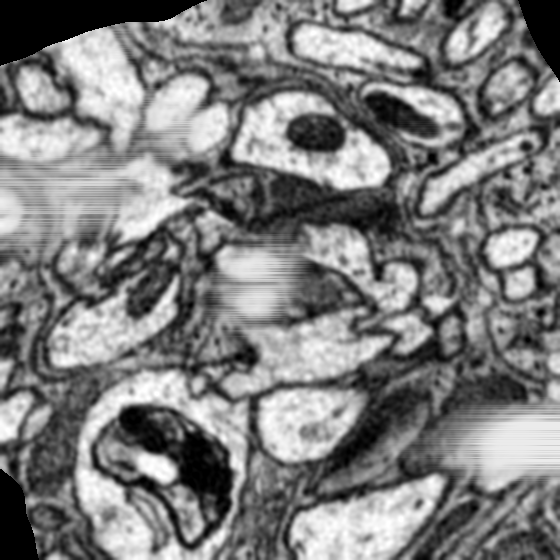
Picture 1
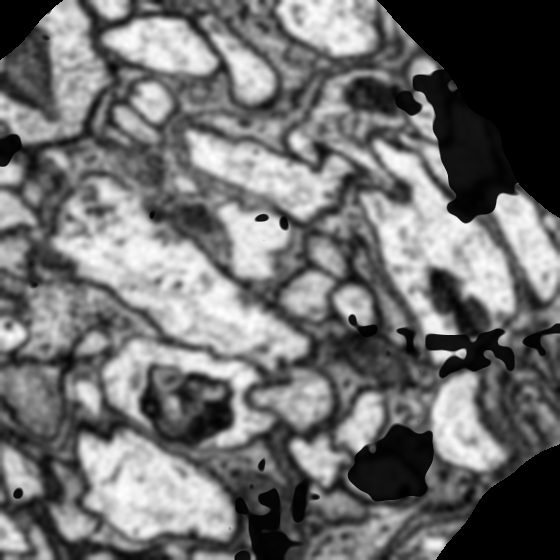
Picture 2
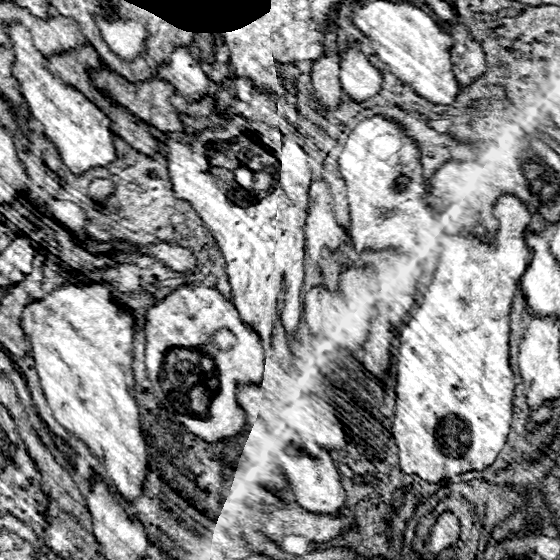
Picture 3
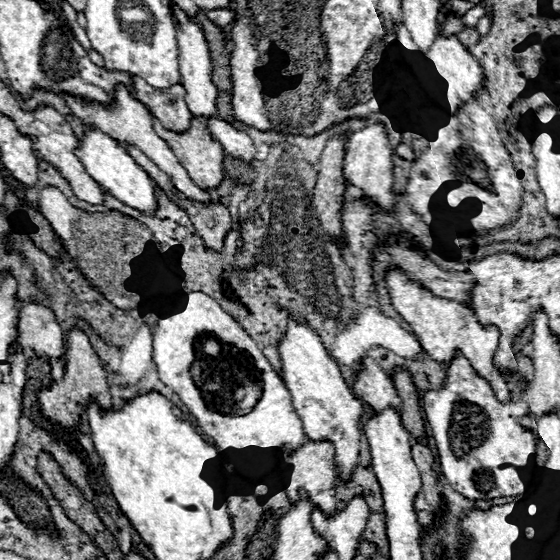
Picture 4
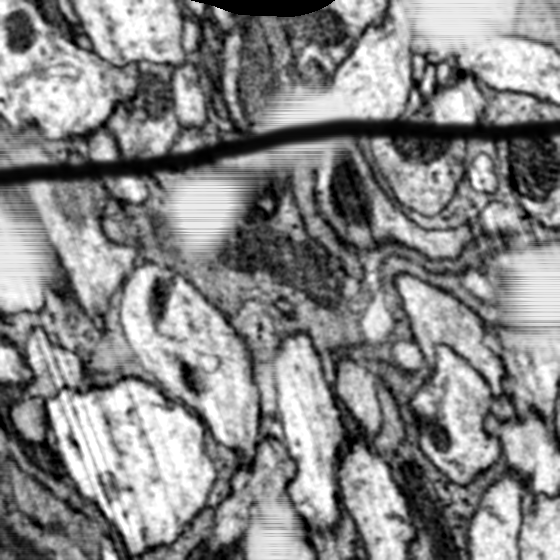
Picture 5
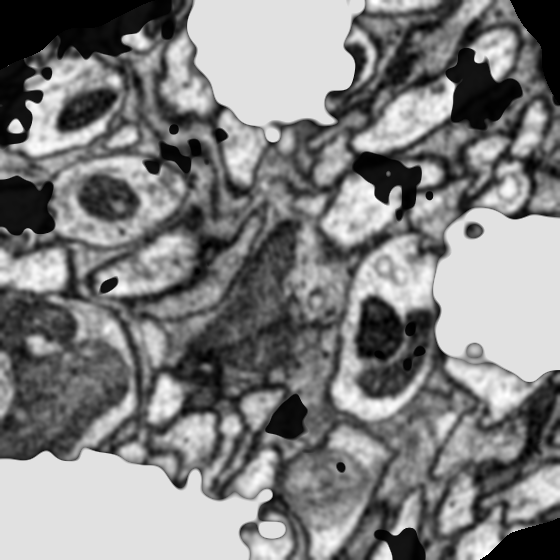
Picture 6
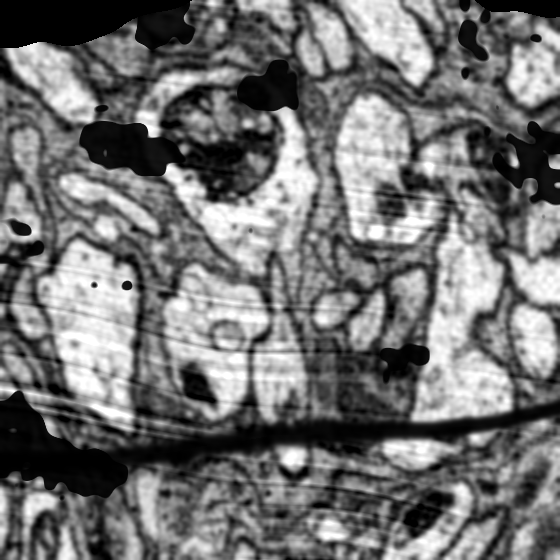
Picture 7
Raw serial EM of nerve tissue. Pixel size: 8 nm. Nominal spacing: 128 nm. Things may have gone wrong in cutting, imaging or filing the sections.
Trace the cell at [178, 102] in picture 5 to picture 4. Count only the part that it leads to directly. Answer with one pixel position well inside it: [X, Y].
[195, 66]

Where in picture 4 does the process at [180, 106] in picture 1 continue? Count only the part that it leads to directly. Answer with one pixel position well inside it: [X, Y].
[505, 546]

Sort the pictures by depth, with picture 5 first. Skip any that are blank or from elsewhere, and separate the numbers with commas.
5, 6, 4, 2, 3, 7, 1

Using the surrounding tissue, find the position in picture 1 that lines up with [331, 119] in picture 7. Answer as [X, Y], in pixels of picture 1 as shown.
[98, 371]

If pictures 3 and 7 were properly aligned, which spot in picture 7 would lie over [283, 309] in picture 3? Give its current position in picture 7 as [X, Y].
[288, 338]

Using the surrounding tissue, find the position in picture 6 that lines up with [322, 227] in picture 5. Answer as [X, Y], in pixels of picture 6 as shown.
[250, 260]

